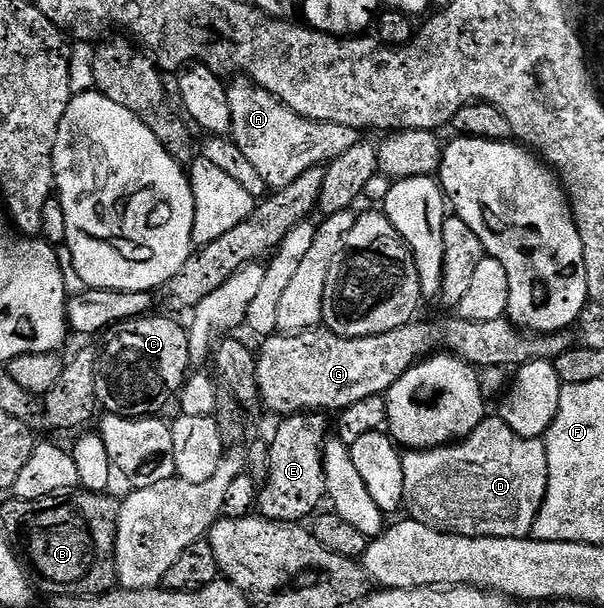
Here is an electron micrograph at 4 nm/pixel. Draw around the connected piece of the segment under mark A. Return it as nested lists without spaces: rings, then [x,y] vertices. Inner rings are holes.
[[[233,81],[228,84],[231,105],[229,131],[235,145],[243,149],[247,161],[255,165],[263,177],[266,188],[276,189],[291,185],[295,177],[307,173],[307,169],[328,165],[338,159],[351,145],[359,142],[359,133],[347,125],[316,123],[299,117],[275,95],[257,87],[252,81]]]

